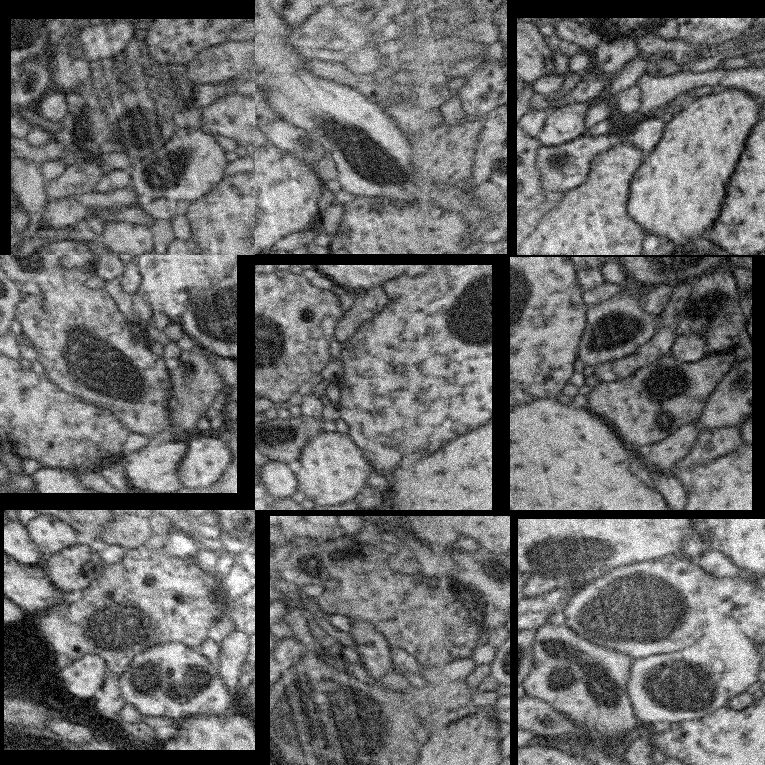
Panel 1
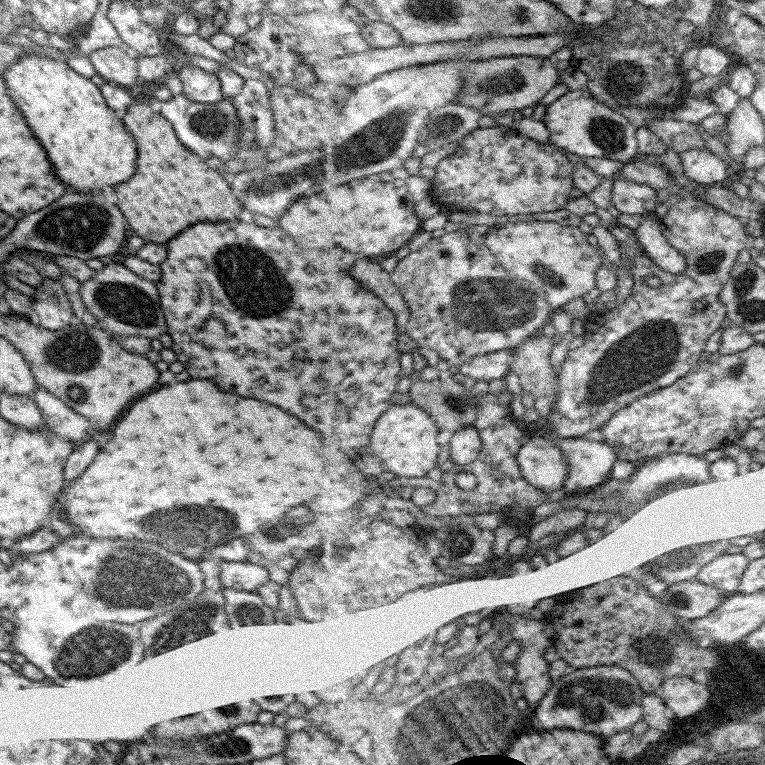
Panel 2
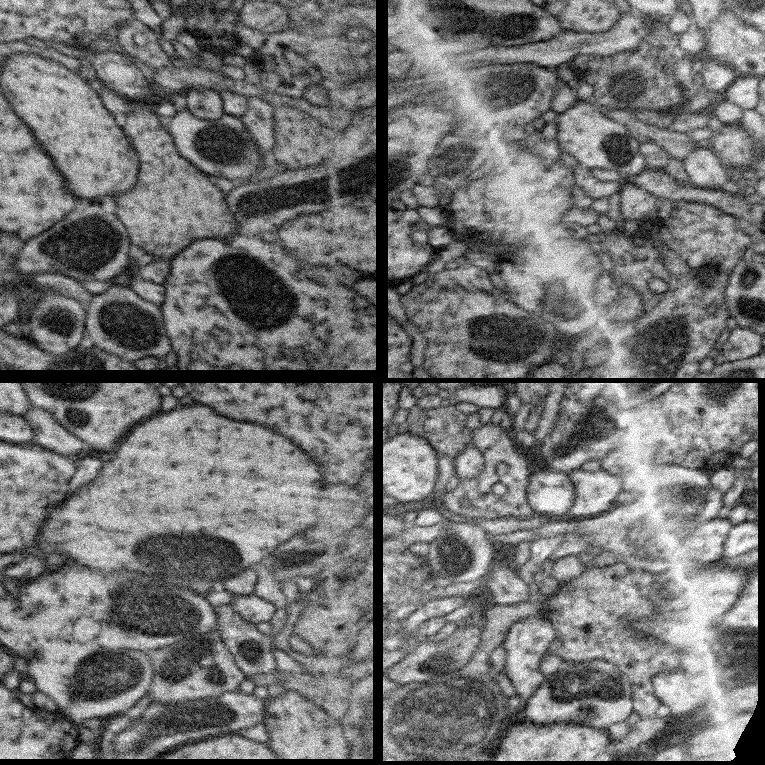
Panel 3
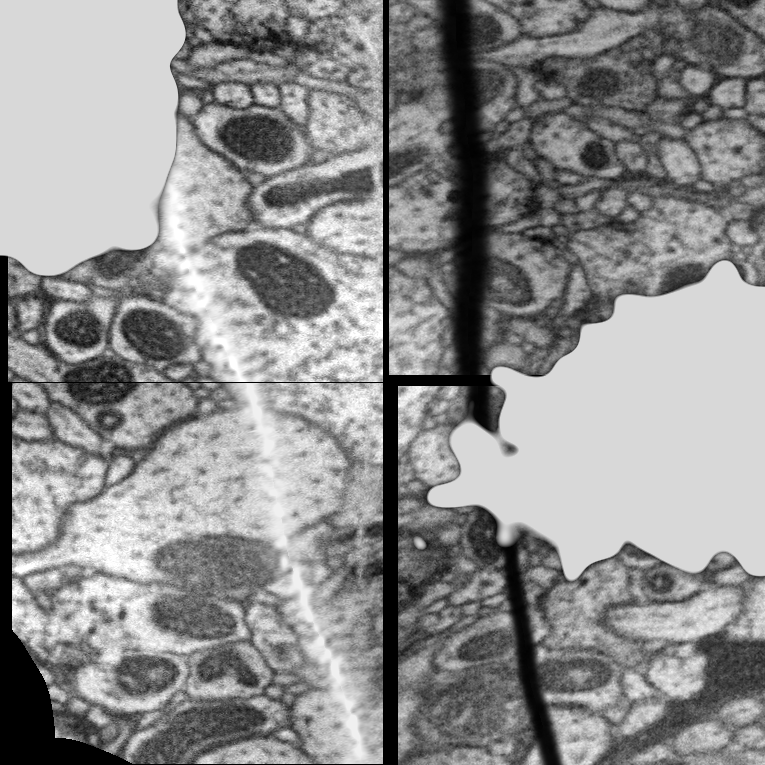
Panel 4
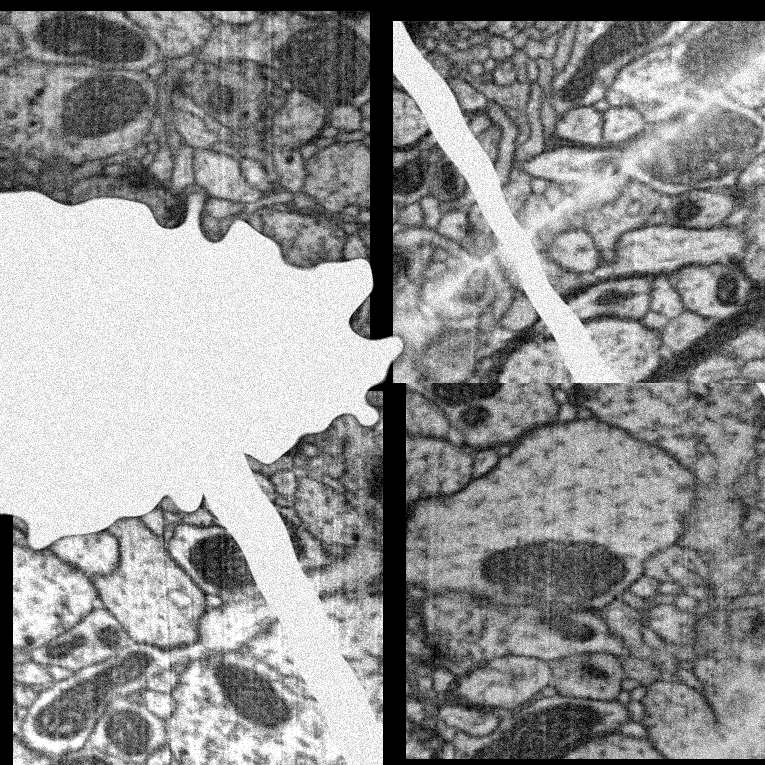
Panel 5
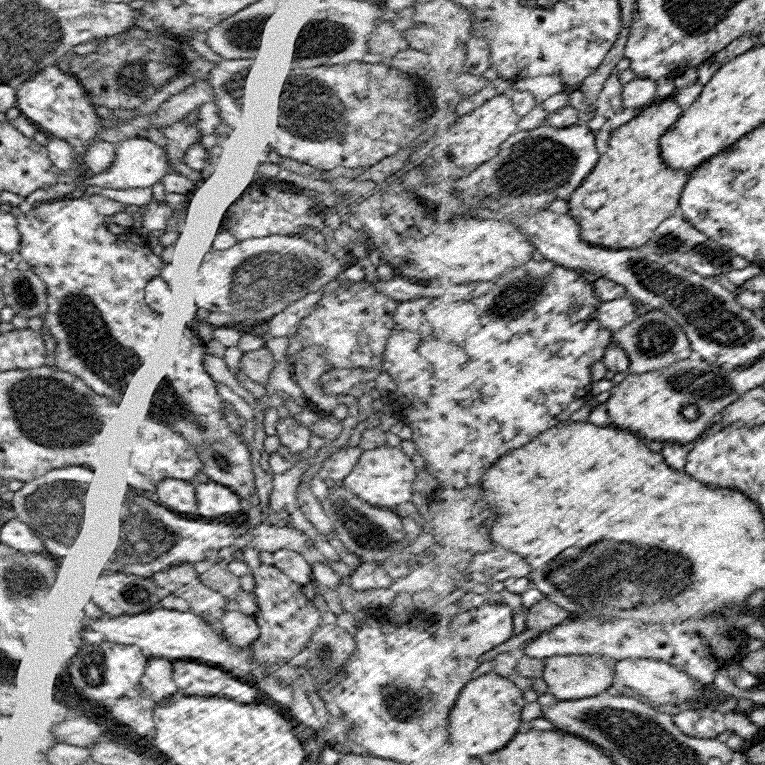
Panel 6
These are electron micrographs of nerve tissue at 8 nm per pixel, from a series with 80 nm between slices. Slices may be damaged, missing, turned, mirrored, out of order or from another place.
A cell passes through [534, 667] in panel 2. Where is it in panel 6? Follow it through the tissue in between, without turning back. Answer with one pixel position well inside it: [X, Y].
[238, 630]

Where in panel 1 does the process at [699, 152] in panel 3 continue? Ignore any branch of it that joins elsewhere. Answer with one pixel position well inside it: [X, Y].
[58, 213]

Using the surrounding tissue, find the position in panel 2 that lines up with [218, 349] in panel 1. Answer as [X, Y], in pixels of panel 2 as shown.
[519, 340]

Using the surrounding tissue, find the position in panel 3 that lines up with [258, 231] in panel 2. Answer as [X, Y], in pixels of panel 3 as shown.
[261, 244]

